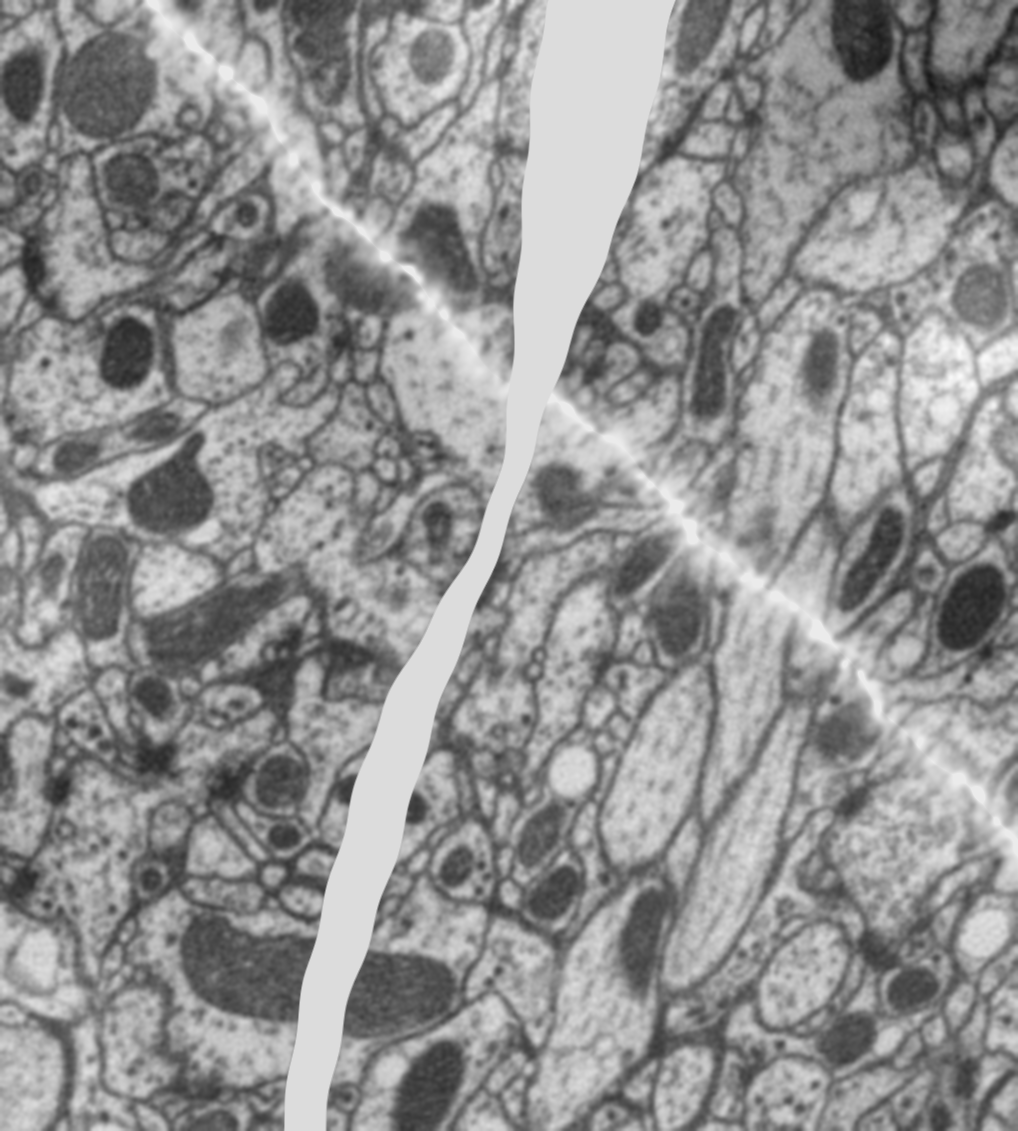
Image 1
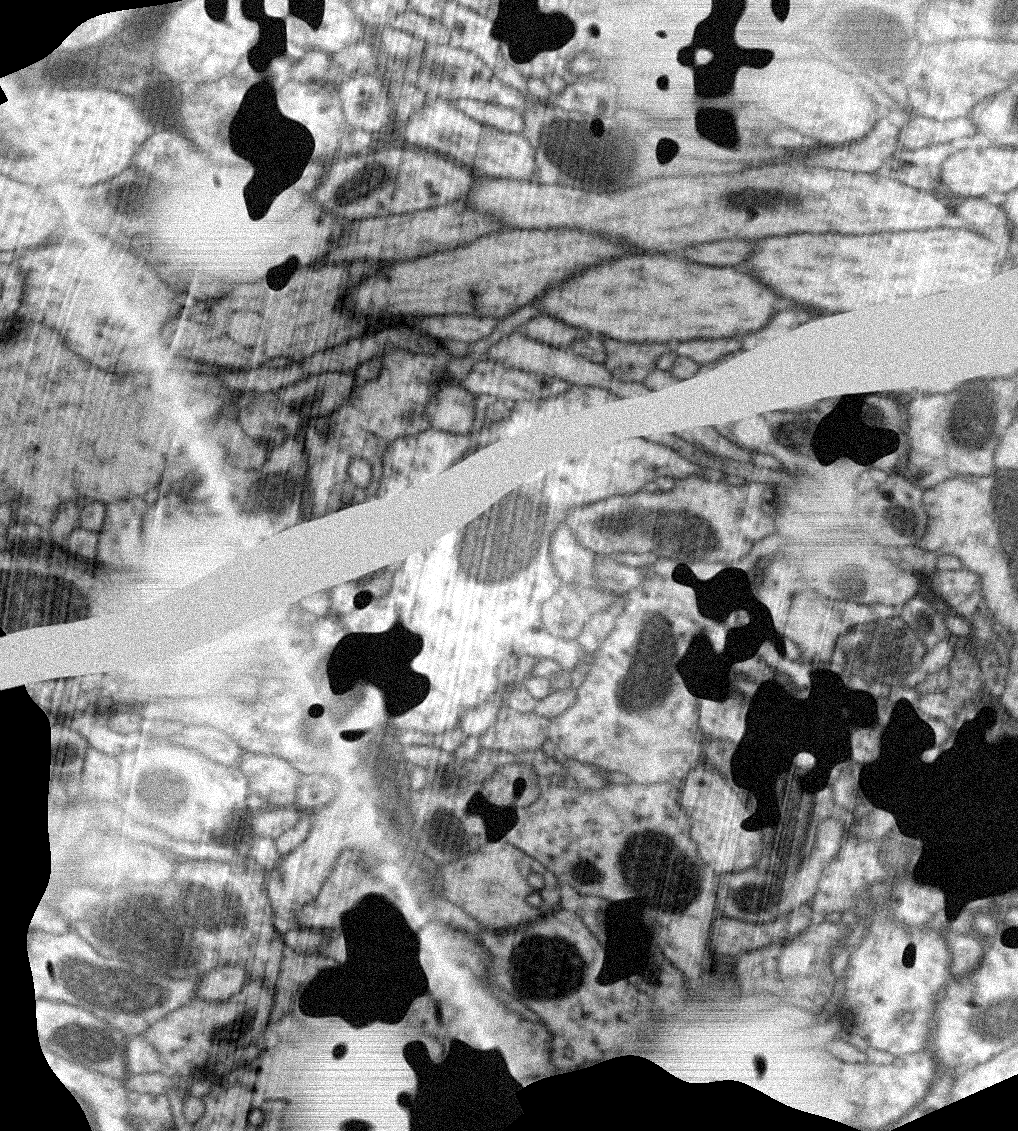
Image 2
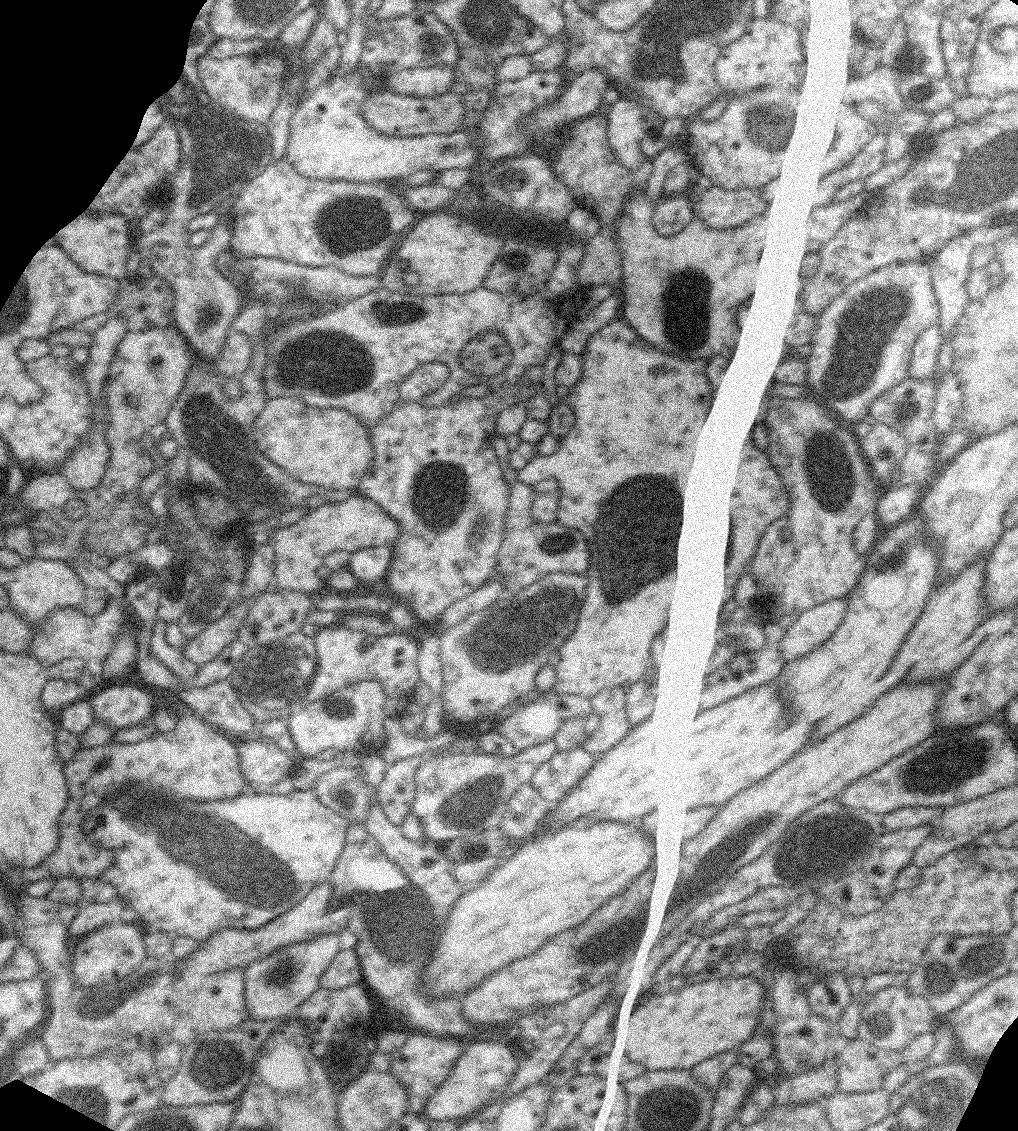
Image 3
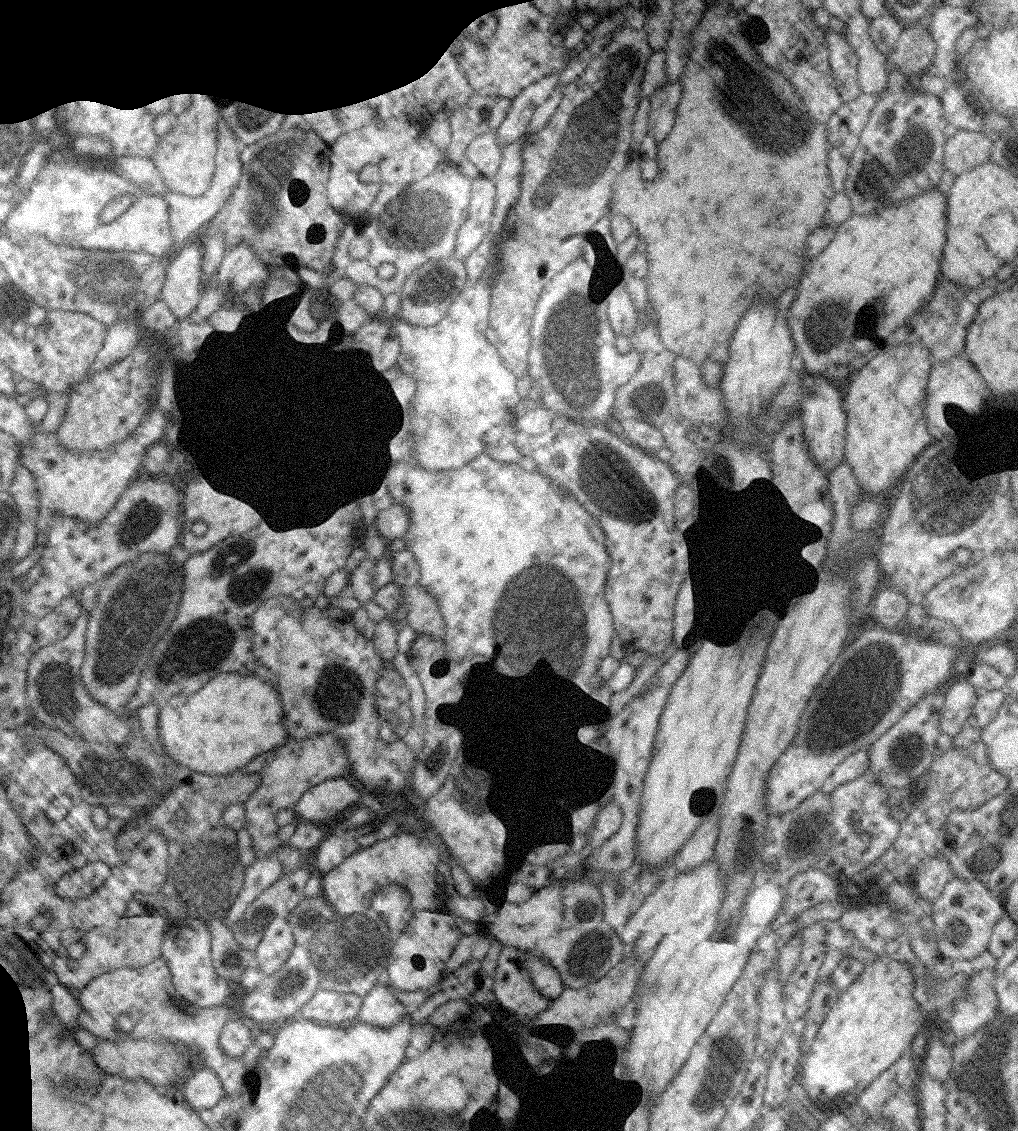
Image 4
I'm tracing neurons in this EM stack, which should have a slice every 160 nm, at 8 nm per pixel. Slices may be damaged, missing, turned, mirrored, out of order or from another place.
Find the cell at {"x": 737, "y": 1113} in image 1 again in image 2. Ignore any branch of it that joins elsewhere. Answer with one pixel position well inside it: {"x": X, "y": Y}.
{"x": 920, "y": 132}

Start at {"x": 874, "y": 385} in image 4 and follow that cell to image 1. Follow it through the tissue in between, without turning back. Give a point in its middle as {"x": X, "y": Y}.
{"x": 939, "y": 388}

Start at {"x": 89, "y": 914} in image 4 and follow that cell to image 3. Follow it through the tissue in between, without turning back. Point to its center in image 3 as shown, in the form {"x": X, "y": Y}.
{"x": 148, "y": 370}

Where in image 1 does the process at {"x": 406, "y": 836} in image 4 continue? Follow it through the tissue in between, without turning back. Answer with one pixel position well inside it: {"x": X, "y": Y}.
{"x": 329, "y": 733}

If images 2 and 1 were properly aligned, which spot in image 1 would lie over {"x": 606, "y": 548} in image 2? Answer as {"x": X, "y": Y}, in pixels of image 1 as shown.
{"x": 510, "y": 586}

